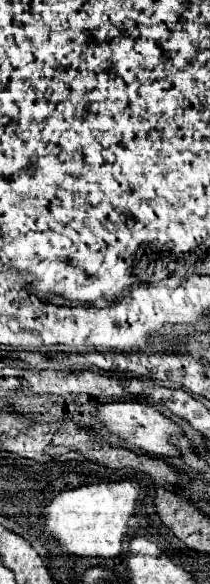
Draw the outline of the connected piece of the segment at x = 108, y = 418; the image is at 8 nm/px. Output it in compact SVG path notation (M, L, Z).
M110 401L98 407L98 419L106 423L106 427L112 433L118 433L126 443L136 445L142 453L158 455L158 457L180 457L180 451L176 445L170 443L172 435L182 435L182 427L176 425L170 417L154 409L152 405L142 405L136 401Z

